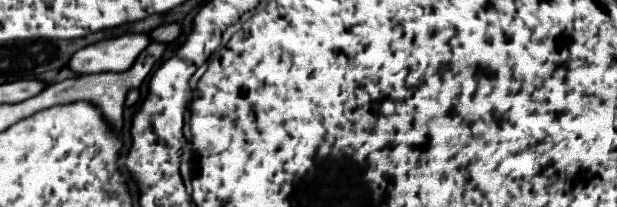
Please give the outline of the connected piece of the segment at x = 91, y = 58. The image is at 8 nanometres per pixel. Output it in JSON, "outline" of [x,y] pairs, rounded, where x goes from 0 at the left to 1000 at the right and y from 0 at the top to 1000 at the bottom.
{"outline":[[[203,164],[131,232],[112,290],[112,338],[128,367],[164,348],[206,348],[232,232],[241,222],[238,164]]]}

